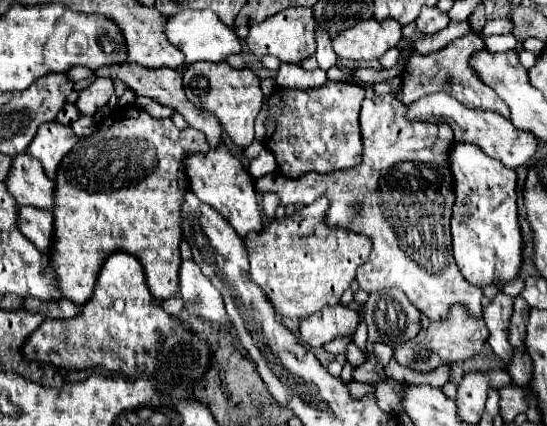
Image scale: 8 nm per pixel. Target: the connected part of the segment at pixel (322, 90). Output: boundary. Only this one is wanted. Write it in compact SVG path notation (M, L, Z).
M329 81L323 87L309 89L309 105L281 105L281 97L293 93L291 89L277 89L271 99L271 117L273 123L267 123L267 135L265 135L265 147L271 149L271 153L277 159L279 173L285 177L297 179L299 175L307 171L317 171L317 173L329 173L329 171L339 171L339 169L349 169L361 163L361 131L357 127L357 115L361 109L363 101L363 89L355 83L335 83Z

